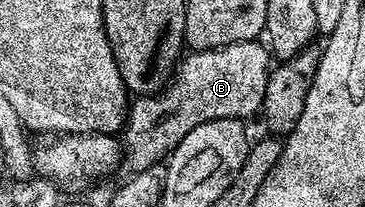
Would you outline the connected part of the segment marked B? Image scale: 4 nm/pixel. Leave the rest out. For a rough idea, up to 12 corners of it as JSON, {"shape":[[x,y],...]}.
{"shape":[[259,40],[188,53],[121,131],[139,170],[193,128],[263,108]]}

